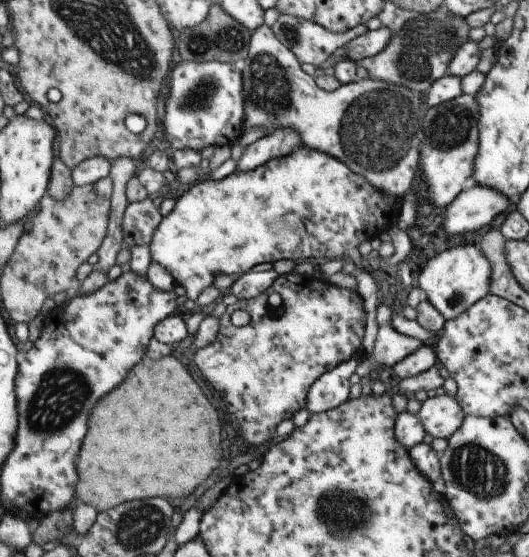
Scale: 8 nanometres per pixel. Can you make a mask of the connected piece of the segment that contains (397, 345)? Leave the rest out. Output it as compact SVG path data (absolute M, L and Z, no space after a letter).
M379 304L375 311L377 322L376 338L370 349L370 355L361 359L354 373L359 377L374 377L380 367L392 367L398 361L419 349L423 343L412 337L398 334L391 327L391 309L386 304Z

